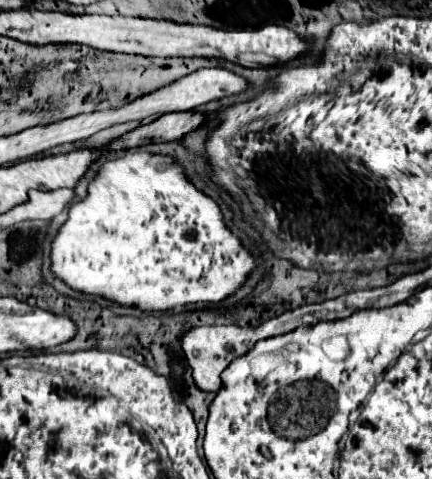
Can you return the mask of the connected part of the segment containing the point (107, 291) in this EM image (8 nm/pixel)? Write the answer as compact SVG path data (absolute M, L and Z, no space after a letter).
M126 153L124 157L116 159L116 161L108 161L100 167L98 175L90 181L88 185L88 195L74 203L70 207L70 217L68 221L62 225L60 233L54 237L52 241L52 271L56 273L56 277L64 279L72 289L76 291L86 291L86 293L94 293L94 295L102 295L110 301L116 301L120 305L136 305L142 311L166 311L166 309L174 309L174 307L184 307L188 303L198 303L198 301L222 301L224 297L232 295L246 279L246 275L254 269L254 259L252 255L242 247L242 243L224 227L222 223L222 213L216 207L216 203L206 197L204 193L200 193L182 173L180 167L176 167L172 163L172 159L162 157L162 155L150 155L150 153Z

